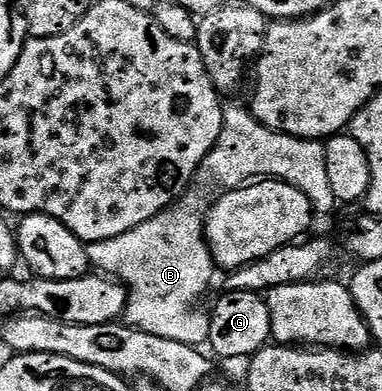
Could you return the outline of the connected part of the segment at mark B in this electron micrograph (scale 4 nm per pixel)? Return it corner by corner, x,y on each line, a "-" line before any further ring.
226,105
224,112
225,119
217,145
197,169
196,181
173,205
156,214
151,220
131,228
131,232
123,232
123,236
115,236
111,240
103,240
88,247
90,263
96,269
98,266
101,269
98,271
102,275
112,276
129,291
129,303
125,305
123,315
128,325
151,336
163,336
167,340
179,340
183,344
195,347
200,347
209,341
211,318
197,305
213,282
215,263
213,254
209,251
209,243
206,241
206,219
219,192
240,190
242,186
250,185
254,180
280,180
299,188
299,192
307,195
318,215
329,214
339,206
335,192
331,192
331,179
327,174
327,156
325,147
320,141
297,138
293,134
282,134
280,130
272,130
246,107
244,110
241,106

